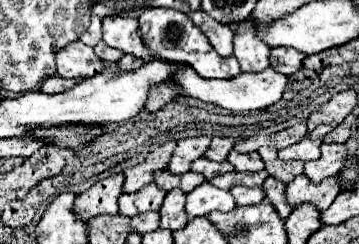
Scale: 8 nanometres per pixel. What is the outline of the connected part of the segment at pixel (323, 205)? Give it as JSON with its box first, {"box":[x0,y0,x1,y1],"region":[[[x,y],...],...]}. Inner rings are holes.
{"box":[287,175,341,211],"region":[[[299,175],[287,185],[287,201],[293,207],[301,203],[315,203],[317,209],[325,211],[327,207],[331,207],[339,191],[341,185],[337,185],[337,177],[329,177],[321,183],[313,183],[305,175]]]}

